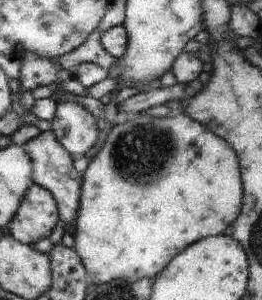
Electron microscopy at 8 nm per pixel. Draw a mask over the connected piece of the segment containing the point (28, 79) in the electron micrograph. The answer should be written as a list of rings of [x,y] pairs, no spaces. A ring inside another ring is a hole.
[[[35,54],[23,56],[21,58],[19,89],[31,91],[38,86],[59,83],[56,76],[59,68],[49,58],[37,57]]]

